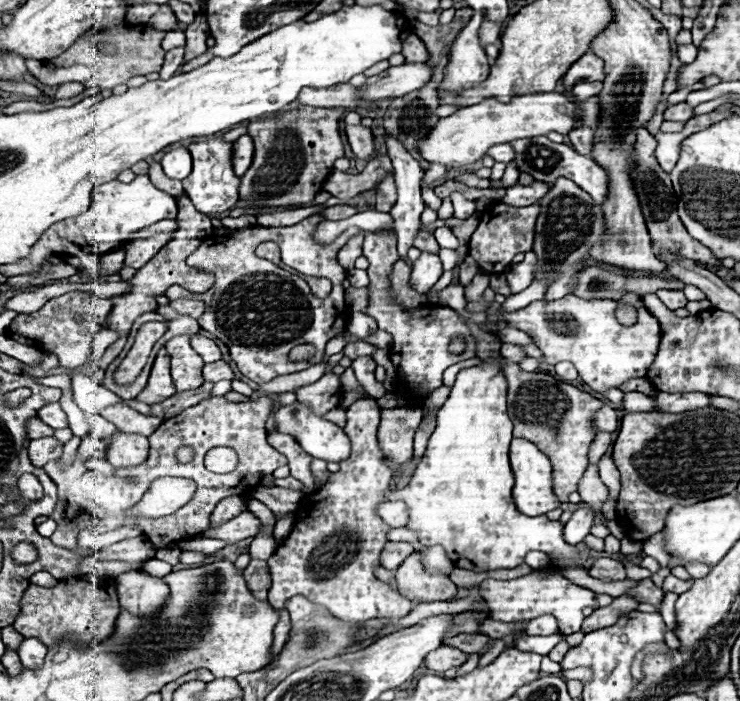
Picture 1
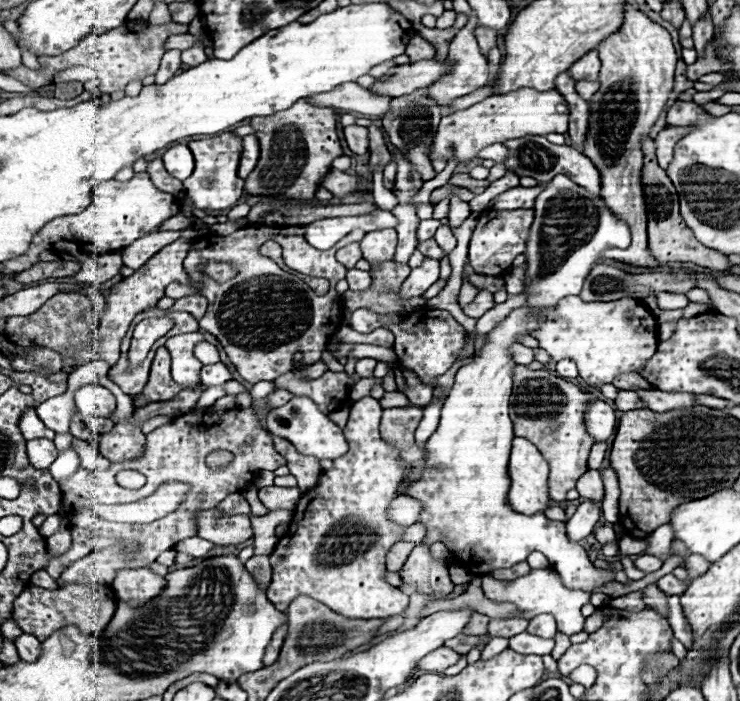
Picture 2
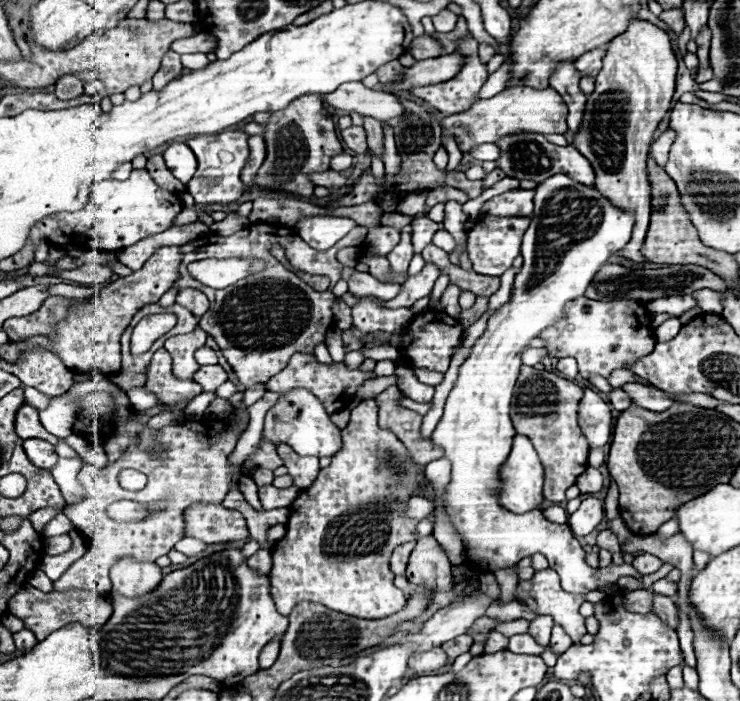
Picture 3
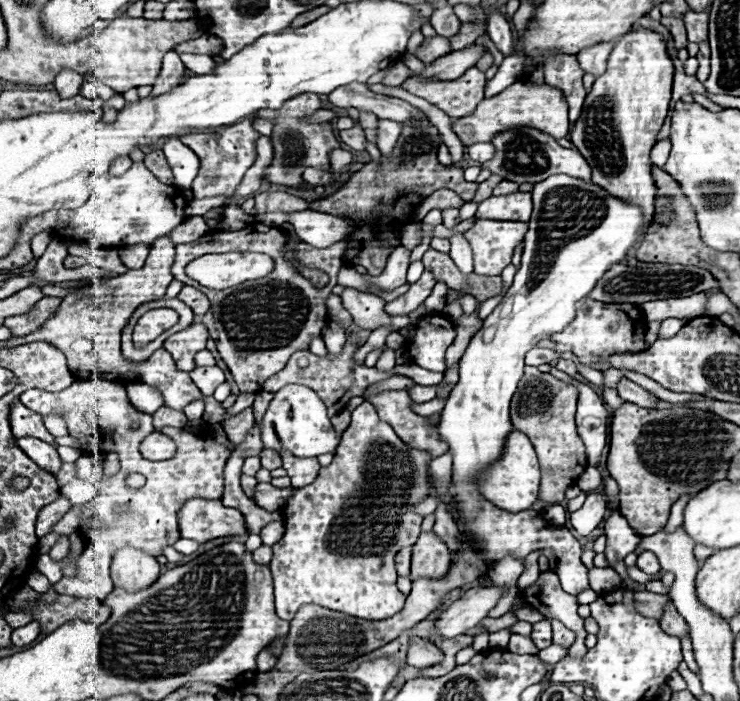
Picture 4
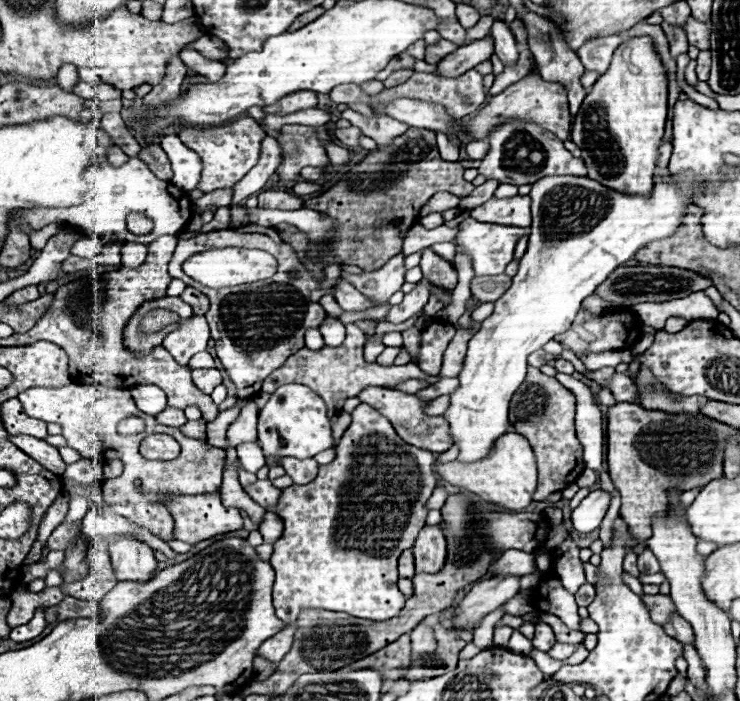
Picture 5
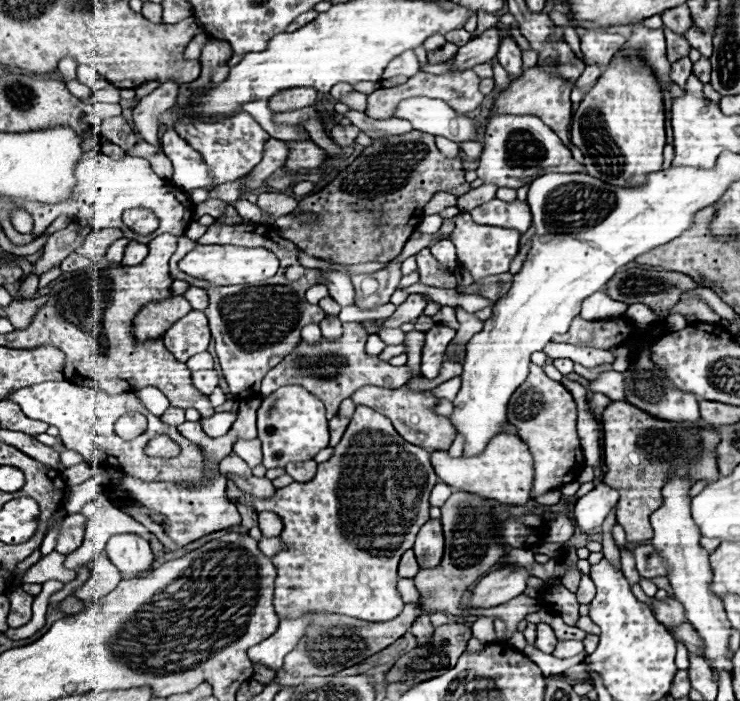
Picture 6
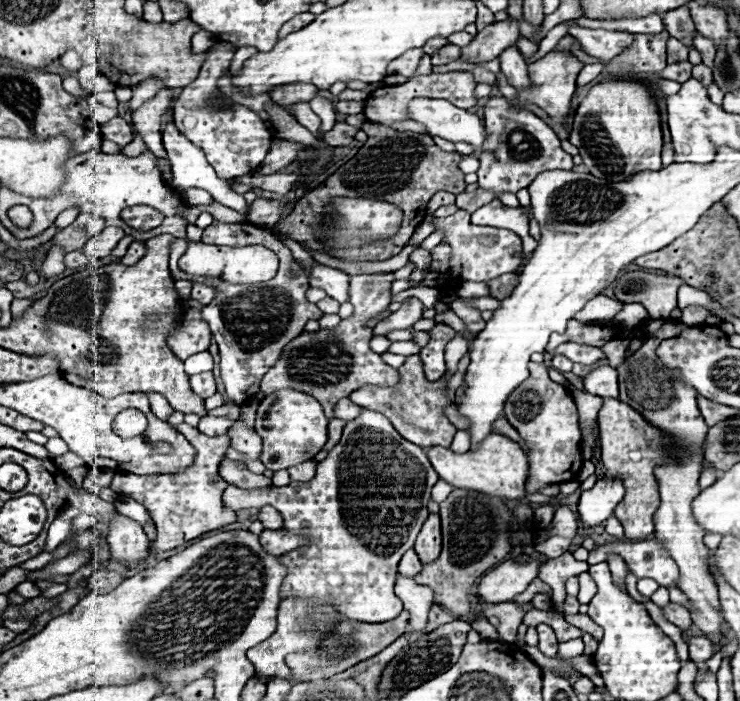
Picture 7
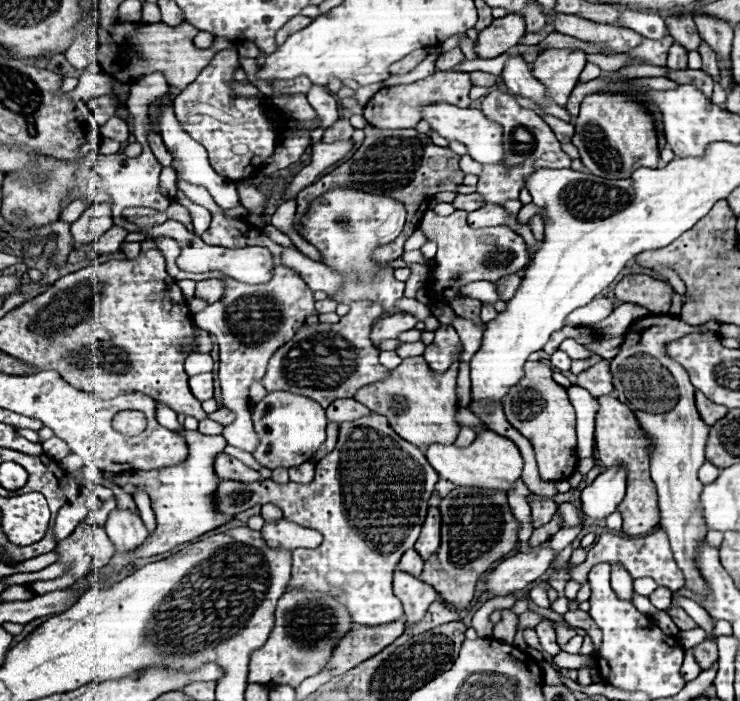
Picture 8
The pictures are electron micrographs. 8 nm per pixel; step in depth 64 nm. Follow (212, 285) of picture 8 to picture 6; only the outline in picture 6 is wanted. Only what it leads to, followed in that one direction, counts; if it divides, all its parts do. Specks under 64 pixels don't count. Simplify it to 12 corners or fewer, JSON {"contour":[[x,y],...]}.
{"contour":[[190,286],[184,298],[194,310],[208,306],[208,292],[198,286]]}

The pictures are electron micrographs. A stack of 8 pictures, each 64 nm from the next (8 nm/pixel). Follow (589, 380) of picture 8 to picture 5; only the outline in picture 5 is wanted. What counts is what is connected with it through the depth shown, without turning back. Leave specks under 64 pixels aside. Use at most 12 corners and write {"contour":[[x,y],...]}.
{"contour":[[614,374],[608,388],[616,402],[634,402],[638,388],[624,374]]}

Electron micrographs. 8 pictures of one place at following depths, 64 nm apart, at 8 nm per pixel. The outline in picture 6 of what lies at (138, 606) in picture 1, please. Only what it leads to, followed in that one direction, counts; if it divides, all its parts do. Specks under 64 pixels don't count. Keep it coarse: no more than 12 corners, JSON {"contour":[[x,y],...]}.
{"contour":[[114,534],[106,544],[110,562],[124,578],[148,572],[150,542]]}

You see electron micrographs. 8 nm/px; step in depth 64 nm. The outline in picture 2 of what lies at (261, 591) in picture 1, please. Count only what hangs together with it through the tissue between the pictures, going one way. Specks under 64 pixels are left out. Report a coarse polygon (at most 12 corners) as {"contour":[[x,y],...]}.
{"contour":[[254,554],[244,566],[262,588],[268,588],[272,568],[268,556]]}

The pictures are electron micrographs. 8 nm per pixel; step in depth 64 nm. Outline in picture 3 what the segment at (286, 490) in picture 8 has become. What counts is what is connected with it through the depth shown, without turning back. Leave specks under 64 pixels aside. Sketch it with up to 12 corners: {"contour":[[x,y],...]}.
{"contour":[[362,400],[292,502],[272,598],[378,620],[420,466]]}

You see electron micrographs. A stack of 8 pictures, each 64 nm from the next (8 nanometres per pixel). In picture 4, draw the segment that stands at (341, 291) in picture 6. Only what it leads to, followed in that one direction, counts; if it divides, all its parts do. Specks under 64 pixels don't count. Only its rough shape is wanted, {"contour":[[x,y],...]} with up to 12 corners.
{"contour":[[344,288],[342,306],[354,324],[374,330],[408,326],[408,316],[388,316],[386,300]]}

